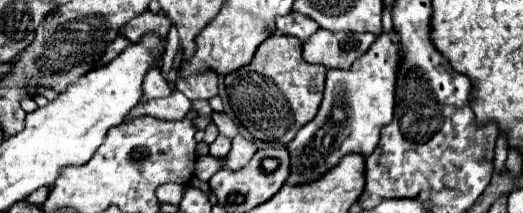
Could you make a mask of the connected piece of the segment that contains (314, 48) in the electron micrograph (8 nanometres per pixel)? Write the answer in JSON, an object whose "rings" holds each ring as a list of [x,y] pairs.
{"rings":[[[318,30],[308,42],[304,42],[304,60],[310,64],[322,64],[326,68],[348,70],[376,38],[378,36],[374,34]]]}

